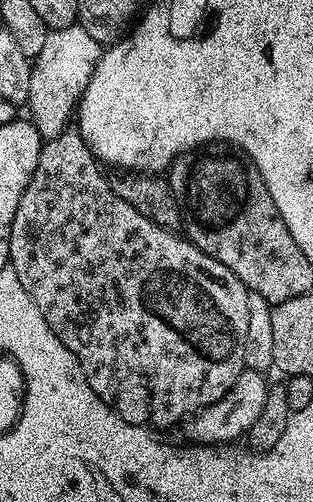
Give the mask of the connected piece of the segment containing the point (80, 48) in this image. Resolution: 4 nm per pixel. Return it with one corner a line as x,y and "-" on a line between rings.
81,25
61,28
48,33
45,45
31,64
29,80
29,100
26,105
31,109
30,121
35,123
44,140
57,136
68,129
70,120
77,110
77,103
83,89
89,84
95,63
101,53
101,44
85,32

